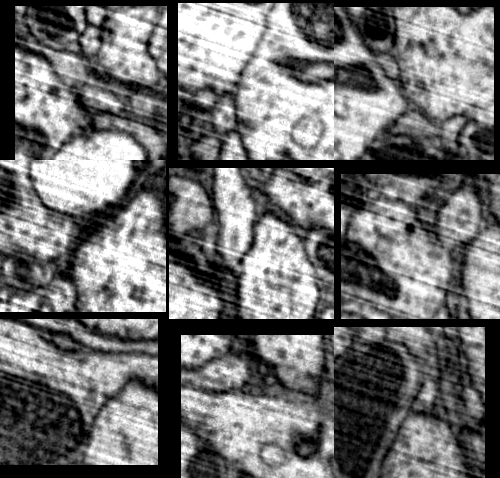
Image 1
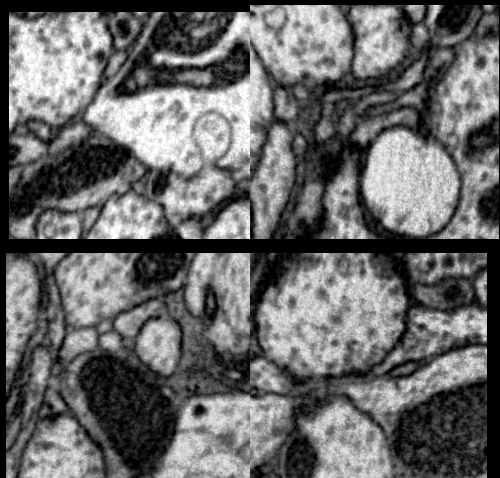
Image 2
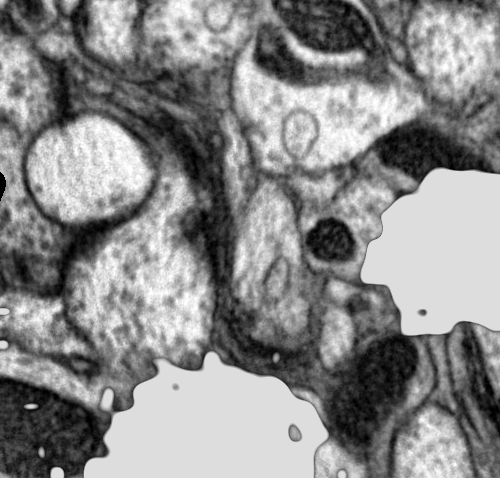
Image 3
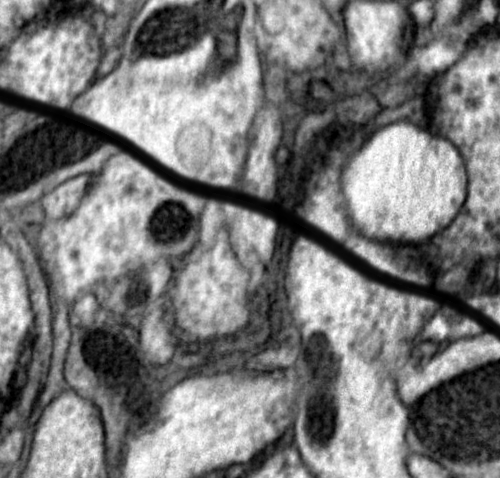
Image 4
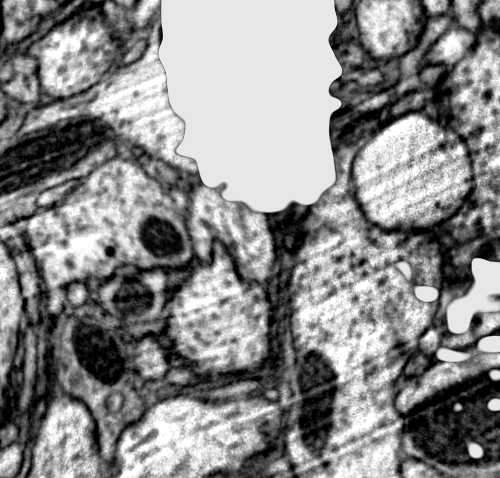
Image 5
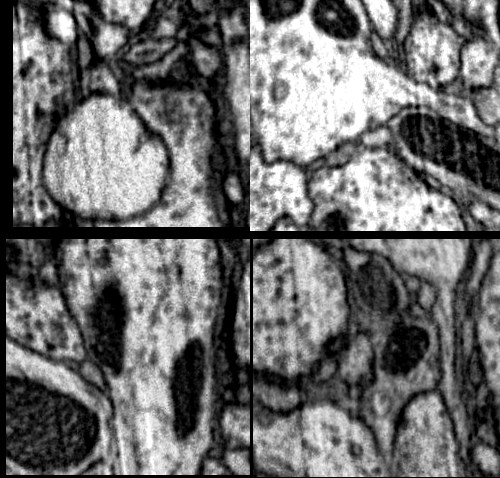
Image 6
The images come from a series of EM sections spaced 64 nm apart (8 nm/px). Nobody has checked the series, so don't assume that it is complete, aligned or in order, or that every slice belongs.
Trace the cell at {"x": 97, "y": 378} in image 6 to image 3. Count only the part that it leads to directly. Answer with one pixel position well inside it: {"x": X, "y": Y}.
{"x": 82, "y": 366}

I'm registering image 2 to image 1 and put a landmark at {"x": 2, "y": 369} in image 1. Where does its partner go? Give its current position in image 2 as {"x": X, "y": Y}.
{"x": 473, "y": 384}

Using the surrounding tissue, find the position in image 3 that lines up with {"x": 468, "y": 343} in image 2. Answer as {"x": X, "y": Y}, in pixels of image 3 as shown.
{"x": 13, "y": 336}

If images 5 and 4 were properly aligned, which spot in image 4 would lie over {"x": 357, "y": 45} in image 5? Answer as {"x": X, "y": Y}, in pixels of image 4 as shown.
{"x": 344, "y": 46}

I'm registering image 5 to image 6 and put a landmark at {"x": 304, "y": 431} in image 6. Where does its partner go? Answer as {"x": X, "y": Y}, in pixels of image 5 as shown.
{"x": 184, "y": 426}

